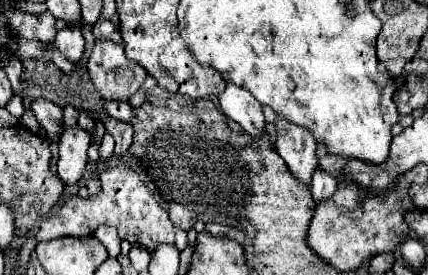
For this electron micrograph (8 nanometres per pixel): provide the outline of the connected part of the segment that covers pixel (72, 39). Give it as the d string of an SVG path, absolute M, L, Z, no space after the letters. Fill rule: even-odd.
M64 27L60 33L56 33L54 45L72 63L78 63L84 55L84 37L82 37L80 27Z

